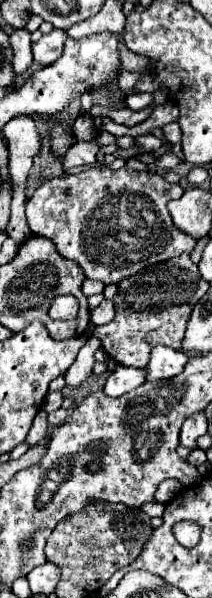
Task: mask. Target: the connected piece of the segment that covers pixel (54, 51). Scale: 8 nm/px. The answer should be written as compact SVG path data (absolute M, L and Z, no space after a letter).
M54 29L48 35L42 35L42 39L32 45L34 61L40 63L40 65L54 63L60 57L60 51L62 51L66 39L68 39L68 35L64 31L60 31L60 29Z

